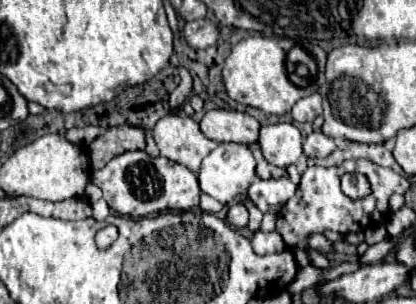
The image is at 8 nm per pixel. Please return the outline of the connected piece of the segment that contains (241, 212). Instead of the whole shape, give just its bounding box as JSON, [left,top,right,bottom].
[228,202,248,228]

